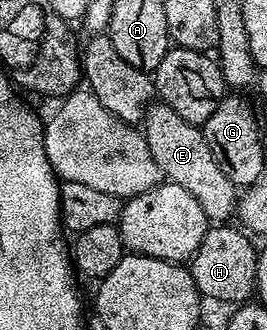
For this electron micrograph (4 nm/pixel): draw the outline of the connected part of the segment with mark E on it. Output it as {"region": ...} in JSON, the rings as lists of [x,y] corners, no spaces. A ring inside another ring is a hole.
{"region":[[[154,102],[145,110],[143,135],[147,150],[151,150],[151,158],[155,158],[162,177],[170,184],[183,186],[187,194],[193,195],[211,222],[228,221],[225,219],[236,213],[238,185],[231,183],[227,174],[219,170],[219,162],[213,160],[211,146],[207,146],[204,131],[198,125],[179,118],[179,114],[164,102]]]}

